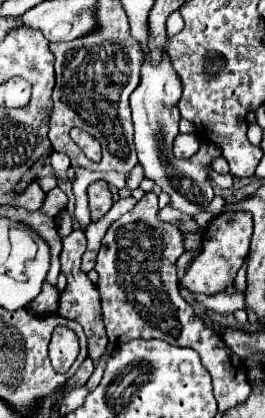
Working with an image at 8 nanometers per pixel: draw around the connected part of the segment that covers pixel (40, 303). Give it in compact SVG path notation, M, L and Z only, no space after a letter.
M44 281L44 287L42 287L40 295L28 305L28 309L36 315L56 313L56 309L58 309L58 291L56 291L56 287L50 285L48 281Z

